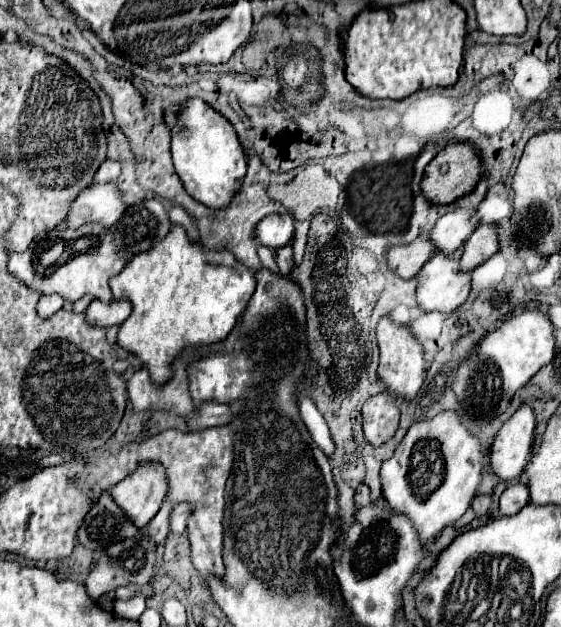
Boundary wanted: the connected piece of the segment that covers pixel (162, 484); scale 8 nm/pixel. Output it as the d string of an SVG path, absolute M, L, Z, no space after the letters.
M143 461L111 489L111 497L127 511L127 515L131 515L131 521L137 527L145 527L159 511L167 491L169 485L161 463Z

